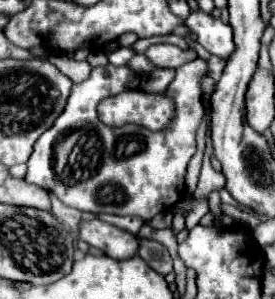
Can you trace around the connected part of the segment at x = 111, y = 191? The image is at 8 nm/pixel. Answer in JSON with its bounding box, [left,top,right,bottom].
[25,58,207,222]

